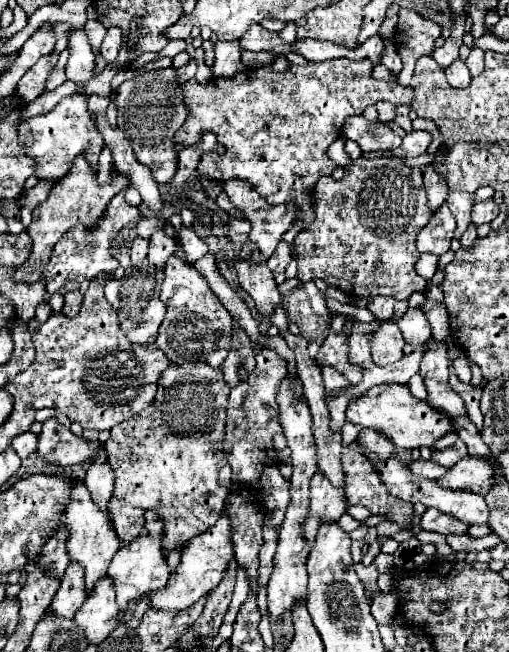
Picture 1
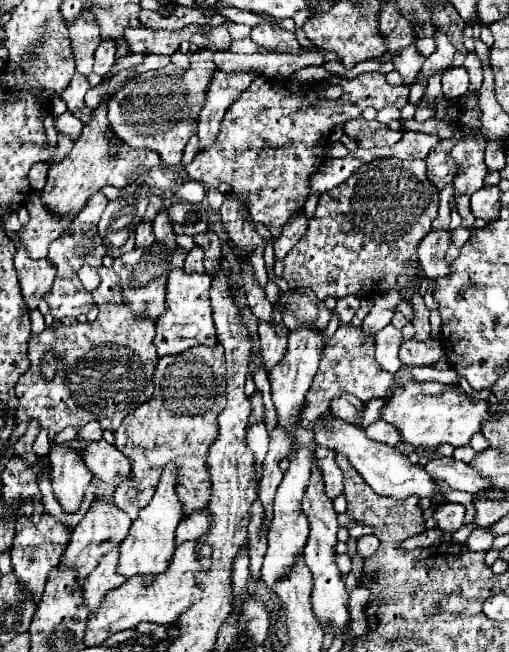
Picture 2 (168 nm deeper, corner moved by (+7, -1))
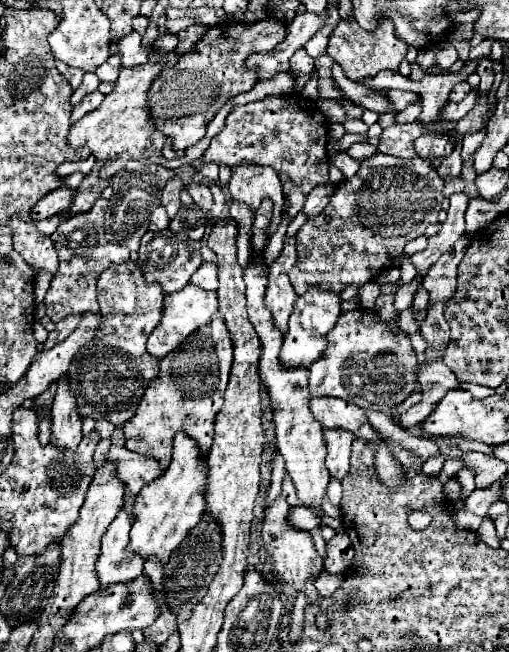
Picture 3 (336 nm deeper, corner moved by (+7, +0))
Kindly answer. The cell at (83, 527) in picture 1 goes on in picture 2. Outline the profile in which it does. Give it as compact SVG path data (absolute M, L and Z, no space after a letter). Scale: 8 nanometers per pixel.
M52 444L48 460L52 466L50 476L56 500L66 514L78 512L86 488L92 480L92 472L86 468L84 460L76 454L76 450L68 444Z

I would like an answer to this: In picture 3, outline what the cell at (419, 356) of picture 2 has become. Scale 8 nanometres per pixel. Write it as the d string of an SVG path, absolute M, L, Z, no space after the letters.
M442 359L420 365L418 381L420 381L424 399L418 405L414 405L410 411L400 415L400 425L404 429L410 429L420 421L424 421L424 417L428 417L432 409L436 409L436 401L440 401L440 397L444 397L448 389L460 389L456 375L444 365Z

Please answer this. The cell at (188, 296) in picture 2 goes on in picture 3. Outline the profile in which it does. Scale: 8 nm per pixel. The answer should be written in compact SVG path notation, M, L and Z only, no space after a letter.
M188 283L184 289L166 295L166 307L162 311L162 321L160 325L152 331L152 335L148 337L148 353L152 353L152 357L166 357L170 351L174 351L192 331L196 331L198 327L210 323L212 315L218 311L218 295L214 291L204 291L192 283Z

